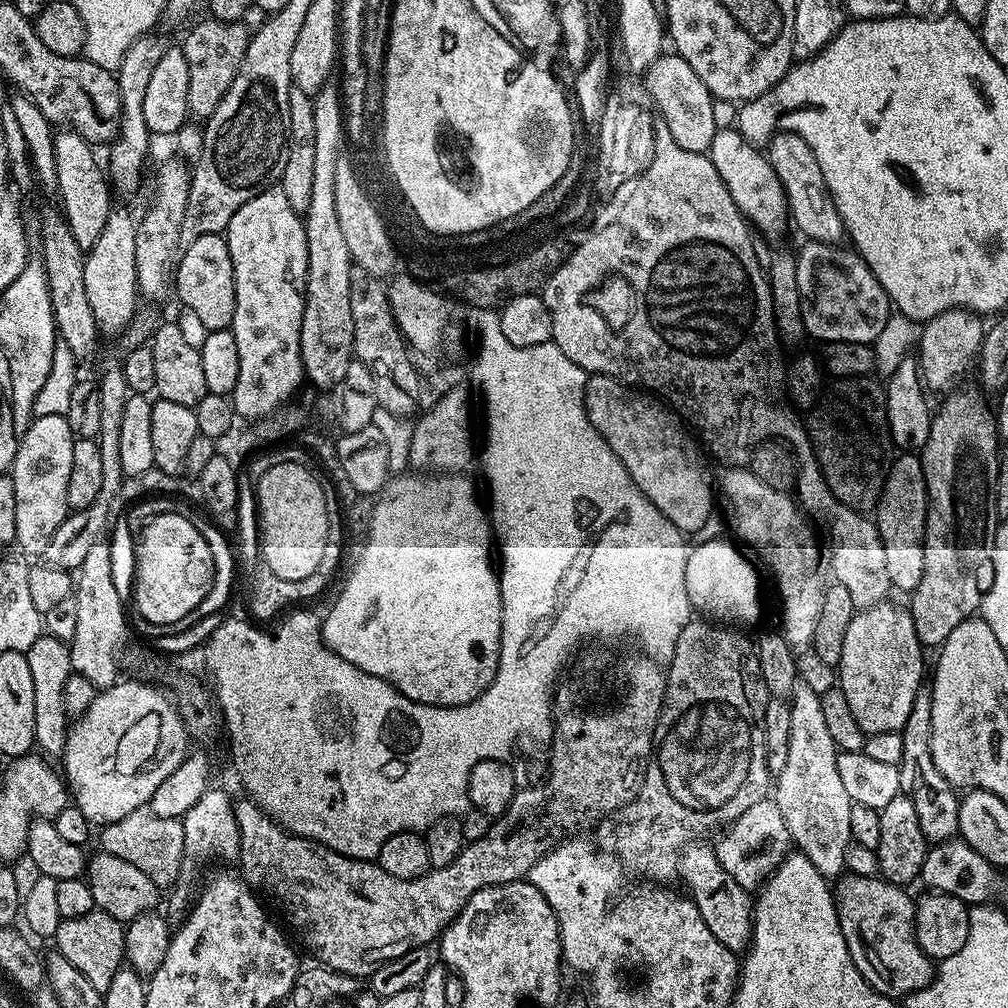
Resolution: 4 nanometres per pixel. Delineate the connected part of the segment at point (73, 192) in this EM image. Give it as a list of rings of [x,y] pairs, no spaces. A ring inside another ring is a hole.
[[[60,130],[53,135],[54,162],[58,170],[58,199],[64,203],[62,217],[68,224],[74,241],[83,250],[92,248],[106,222],[112,198],[105,169],[96,161],[93,145],[80,137],[77,132]]]

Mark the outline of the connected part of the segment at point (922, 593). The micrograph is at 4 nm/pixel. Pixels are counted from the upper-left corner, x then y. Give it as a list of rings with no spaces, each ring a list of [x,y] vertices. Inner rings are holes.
[[[957,387],[943,397],[944,405],[935,409],[930,438],[925,442],[920,461],[924,467],[924,481],[928,491],[928,513],[924,527],[924,565],[922,582],[910,594],[910,611],[914,618],[914,630],[921,644],[939,646],[958,622],[973,619],[980,612],[982,584],[980,575],[992,571],[992,551],[996,541],[996,530],[1000,527],[998,514],[998,470],[1000,469],[1000,449],[1002,437],[996,426],[993,405],[979,387]]]

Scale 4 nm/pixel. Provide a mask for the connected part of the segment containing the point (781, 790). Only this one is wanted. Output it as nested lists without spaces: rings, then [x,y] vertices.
[[[797,682],[790,693],[790,746],[786,746],[786,766],[774,780],[774,802],[786,818],[793,845],[825,878],[838,875],[848,862],[852,845],[850,810],[852,799],[838,775],[838,751],[822,715],[821,693]]]

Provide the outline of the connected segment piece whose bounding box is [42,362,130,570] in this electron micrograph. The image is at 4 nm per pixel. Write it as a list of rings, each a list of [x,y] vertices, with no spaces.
[[[114,362],[114,364],[105,366],[104,373],[98,376],[96,389],[98,390],[99,421],[95,441],[100,445],[100,453],[102,454],[102,490],[100,491],[100,499],[95,500],[94,503],[85,508],[69,511],[68,516],[62,522],[62,526],[58,526],[58,530],[54,530],[54,538],[50,538],[50,546],[46,546],[46,550],[42,554],[43,559],[51,564],[53,568],[80,569],[88,551],[95,544],[101,543],[103,536],[100,535],[103,532],[105,535],[106,529],[109,527],[108,508],[104,503],[106,500],[113,499],[115,501],[120,494],[122,461],[118,454],[118,442],[122,431],[122,409],[126,406],[126,398],[130,393],[119,363]]]

